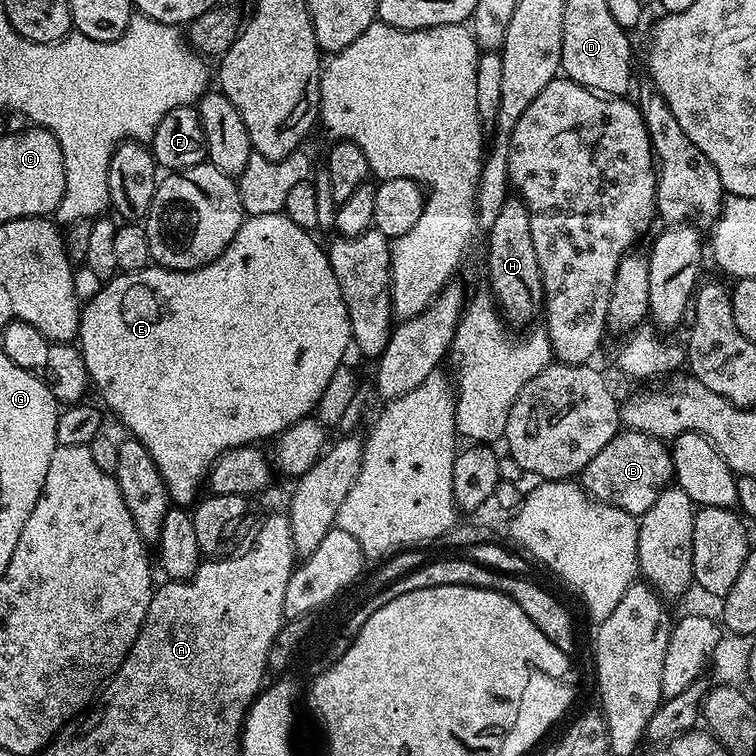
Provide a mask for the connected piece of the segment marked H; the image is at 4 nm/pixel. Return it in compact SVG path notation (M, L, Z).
M509 195L494 218L494 226L486 229L488 236L488 280L500 315L509 325L528 324L541 315L544 306L544 283L538 254L534 254L534 234L530 234L530 214L519 196Z

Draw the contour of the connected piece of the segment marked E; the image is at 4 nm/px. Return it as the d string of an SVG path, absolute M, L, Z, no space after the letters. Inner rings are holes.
M283 211L258 214L257 216L249 215L244 221L244 225L238 230L238 234L234 234L234 238L230 242L230 246L226 246L226 250L218 258L214 258L214 262L210 262L201 268L195 268L189 272L175 272L169 268L162 268L159 266L149 266L146 268L139 268L136 272L120 272L107 281L100 289L93 294L88 300L88 305L85 303L80 309L80 329L78 335L78 347L82 358L86 362L86 370L88 371L89 381L100 391L102 399L108 403L108 408L129 428L131 435L142 442L142 446L146 446L150 450L150 456L154 458L154 462L158 466L158 470L164 479L164 485L168 491L169 501L176 506L192 506L197 503L198 495L196 491L199 490L200 484L202 488L202 481L207 477L211 467L216 463L216 458L227 452L230 448L241 448L243 444L255 445L257 442L264 442L260 440L271 441L273 438L285 432L288 427L295 424L297 420L303 420L311 417L317 411L317 404L323 396L323 391L330 383L330 378L333 377L334 372L341 365L345 363L348 348L353 347L352 331L350 330L350 318L346 314L346 302L342 298L342 290L338 286L338 278L334 278L334 270L328 261L328 253L320 244L315 240L313 233L307 228L298 226L298 222L292 222L288 216L285 216Z

